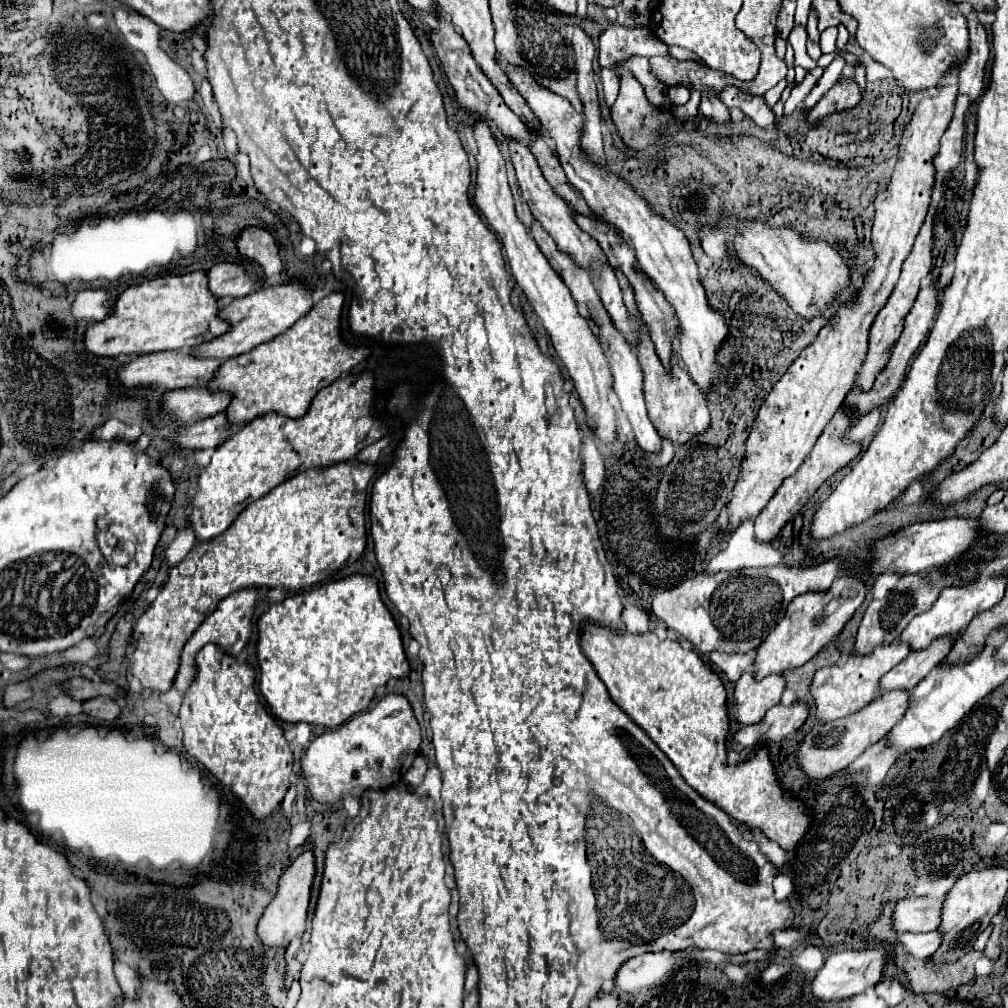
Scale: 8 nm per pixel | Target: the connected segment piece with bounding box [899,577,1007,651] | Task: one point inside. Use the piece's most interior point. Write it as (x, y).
(956, 608)

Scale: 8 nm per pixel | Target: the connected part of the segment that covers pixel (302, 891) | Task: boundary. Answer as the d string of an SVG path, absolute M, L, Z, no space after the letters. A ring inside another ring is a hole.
M307 849L305 853L301 853L289 869L285 869L285 873L279 879L279 889L277 895L273 897L273 901L267 905L263 917L257 923L257 937L261 939L261 943L265 947L275 947L275 949L283 949L287 947L295 937L301 937L305 933L305 917L307 917L307 909L309 909L309 895L311 895L311 883L313 883L313 873L315 873L315 865L313 865L313 853L311 849Z

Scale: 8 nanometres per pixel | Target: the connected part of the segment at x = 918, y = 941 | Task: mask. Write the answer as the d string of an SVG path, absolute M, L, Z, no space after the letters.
M905 933L897 937L897 943L903 947L903 951L915 959L925 959L931 953L935 953L939 945L939 933Z

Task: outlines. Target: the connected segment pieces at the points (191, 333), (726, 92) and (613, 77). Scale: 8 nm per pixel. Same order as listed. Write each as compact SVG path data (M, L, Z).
M187 273L187 275L165 275L151 281L143 281L141 285L125 289L113 305L113 311L103 319L87 327L85 331L85 351L97 357L117 357L117 355L133 355L133 353L159 353L159 351L189 351L191 347L211 341L213 337L227 331L227 323L217 317L217 299L211 295L207 287L207 275Z
M727 87L727 89L723 89L723 93L721 93L721 103L727 105L729 109L733 109L733 107L741 109L741 107L743 107L743 95L741 95L741 91L735 89L735 87Z
M601 69L599 73L599 79L601 79L601 89L603 89L603 99L607 103L607 107L611 109L617 95L619 95L619 87L621 87L621 77L617 71L613 69Z

